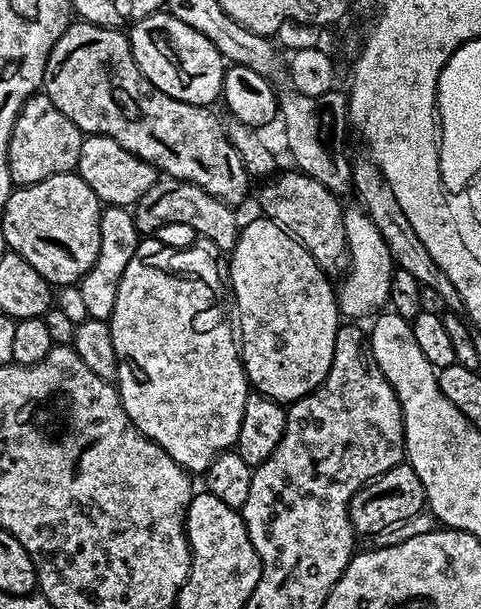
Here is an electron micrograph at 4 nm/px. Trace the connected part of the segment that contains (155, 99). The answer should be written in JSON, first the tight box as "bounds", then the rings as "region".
{"bounds":[42,22,252,205],"region":[[[71,22],[60,41],[52,45],[52,53],[48,53],[42,87],[52,105],[56,105],[56,109],[60,109],[60,113],[64,113],[64,117],[68,117],[68,121],[86,135],[112,137],[112,141],[124,145],[128,153],[150,163],[163,176],[196,185],[221,203],[239,205],[245,201],[252,178],[226,136],[223,120],[218,120],[210,107],[188,105],[184,101],[176,101],[176,97],[168,97],[168,93],[160,93],[160,89],[140,73],[125,30],[101,27],[95,23]]]}

